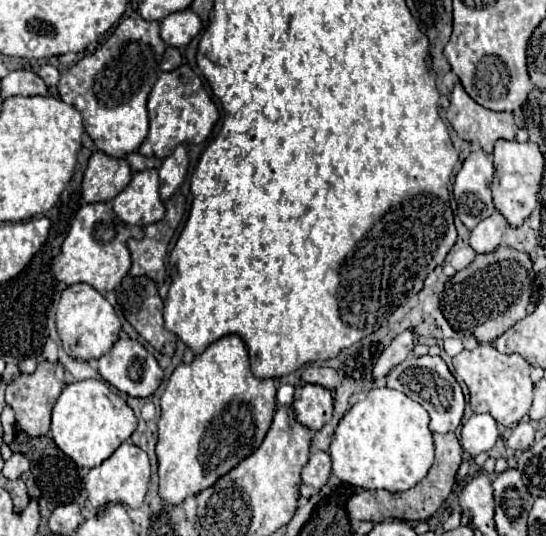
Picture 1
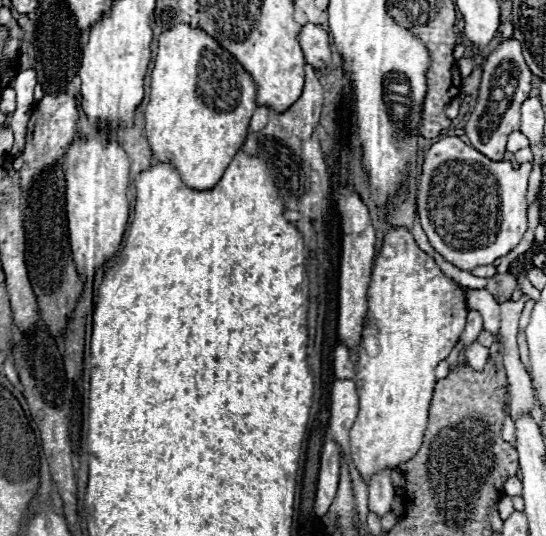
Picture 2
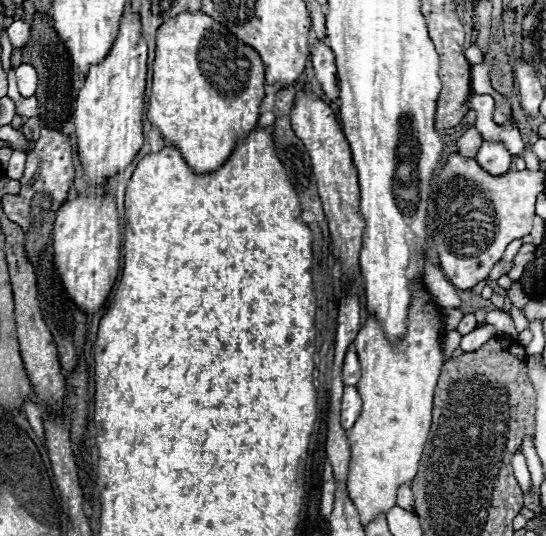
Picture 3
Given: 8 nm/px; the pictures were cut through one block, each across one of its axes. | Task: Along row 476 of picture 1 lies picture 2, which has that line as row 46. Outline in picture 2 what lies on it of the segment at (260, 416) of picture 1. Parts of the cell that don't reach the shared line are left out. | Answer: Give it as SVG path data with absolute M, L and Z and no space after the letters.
M176 24L172 30L164 32L160 38L158 38L158 56L156 56L156 62L154 62L154 70L152 70L152 76L150 76L150 102L146 106L146 138L148 138L148 144L150 144L150 152L152 156L158 160L158 162L164 162L164 164L174 164L174 168L178 170L182 182L192 188L192 190L212 190L226 166L230 164L230 160L236 156L236 152L242 148L246 136L248 136L248 122L254 114L254 110L258 108L256 106L256 86L250 78L250 74L236 62L236 58L232 54L228 54L214 38L210 38L206 32L202 30L192 30L188 24Z

